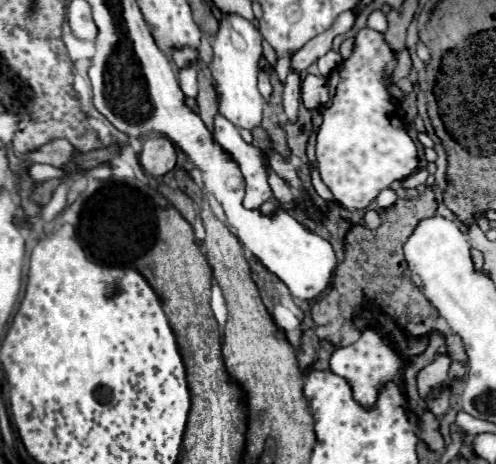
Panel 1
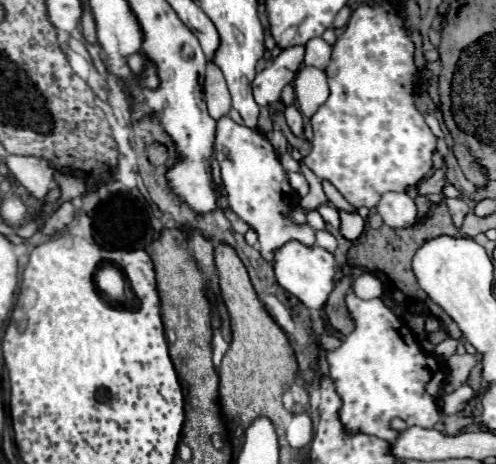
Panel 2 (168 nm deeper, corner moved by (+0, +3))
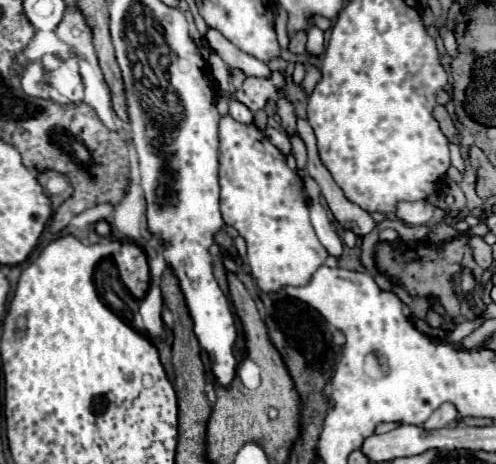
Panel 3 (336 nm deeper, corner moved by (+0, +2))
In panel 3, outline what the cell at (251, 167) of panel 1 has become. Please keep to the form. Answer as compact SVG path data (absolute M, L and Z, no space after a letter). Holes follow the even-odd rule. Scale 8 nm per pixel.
M230 115L220 119L220 211L224 223L234 227L238 235L244 237L250 275L262 293L276 293L288 285L306 285L314 271L326 263L328 253L310 225L302 177L286 165L284 155L256 125L232 121Z

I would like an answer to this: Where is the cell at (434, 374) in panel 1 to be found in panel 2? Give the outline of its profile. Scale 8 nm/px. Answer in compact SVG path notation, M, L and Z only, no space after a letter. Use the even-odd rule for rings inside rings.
M446 338L444 342L440 342L440 344L436 346L436 356L438 356L438 358L450 358L450 356L456 352L456 346L458 346L456 340Z

